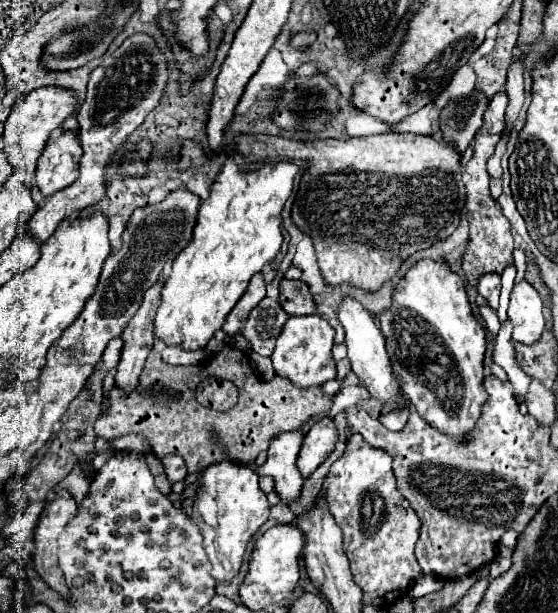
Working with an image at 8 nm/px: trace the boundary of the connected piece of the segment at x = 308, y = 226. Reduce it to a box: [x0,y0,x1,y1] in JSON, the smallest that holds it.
[236,132,466,290]

